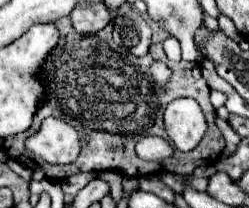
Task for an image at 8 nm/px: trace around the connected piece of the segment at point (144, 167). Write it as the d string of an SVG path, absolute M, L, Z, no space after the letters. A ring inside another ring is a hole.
M68 17L60 19L56 25L62 33L62 39L58 43L58 49L54 49L44 63L42 81L48 91L48 99L42 103L38 111L40 111L40 119L46 119L52 115L74 123L74 127L78 127L78 133L84 139L84 147L74 163L62 165L62 167L60 165L48 167L48 173L52 173L48 175L50 179L60 181L80 171L118 171L126 177L146 177L146 175L160 173L164 167L160 163L144 163L136 155L134 147L146 135L158 135L168 141L168 135L164 131L162 111L176 97L192 97L200 103L200 107L204 109L204 117L208 121L208 131L194 151L190 153L174 151L172 159L166 159L166 171L172 171L178 175L190 175L198 165L204 165L208 161L214 163L220 157L224 149L224 137L216 127L216 111L208 99L210 89L202 77L198 63L168 61L168 57L164 55L162 43L152 45L144 57L120 55L112 49L112 25L104 27L94 35L76 33ZM152 61L164 61L172 69L172 77L168 85L154 83L150 75Z

